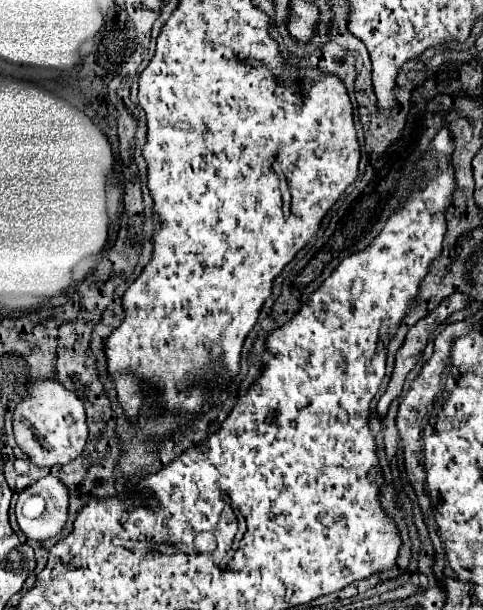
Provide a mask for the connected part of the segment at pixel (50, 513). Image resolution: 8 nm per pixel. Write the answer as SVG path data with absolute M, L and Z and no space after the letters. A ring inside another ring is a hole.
M54 476L40 478L32 486L24 488L18 496L16 518L18 518L20 530L26 534L26 538L48 540L48 538L54 538L56 534L60 534L68 520L68 496L70 496L68 488Z

